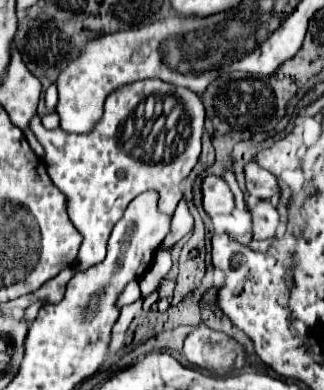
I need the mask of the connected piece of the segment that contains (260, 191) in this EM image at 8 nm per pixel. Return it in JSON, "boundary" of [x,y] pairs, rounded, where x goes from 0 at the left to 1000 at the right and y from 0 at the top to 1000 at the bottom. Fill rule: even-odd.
{"boundary":[[[784,413],[753,423],[753,454],[759,454],[759,490],[778,505],[833,510],[858,490],[858,459]]]}

